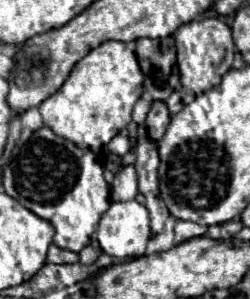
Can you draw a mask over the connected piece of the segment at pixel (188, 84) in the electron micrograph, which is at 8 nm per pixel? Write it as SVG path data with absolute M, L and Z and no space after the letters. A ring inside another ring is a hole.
M218 18L192 20L180 26L174 34L178 50L178 72L180 72L180 90L188 94L202 94L220 84L222 76L232 68L234 60L234 40L230 28Z

